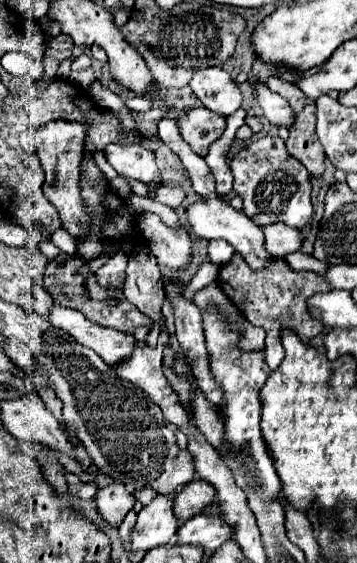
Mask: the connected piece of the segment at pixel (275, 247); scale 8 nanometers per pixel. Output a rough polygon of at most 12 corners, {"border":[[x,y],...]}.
{"border":[[283,223],[261,225],[265,249],[285,257],[301,247],[301,233]]}

